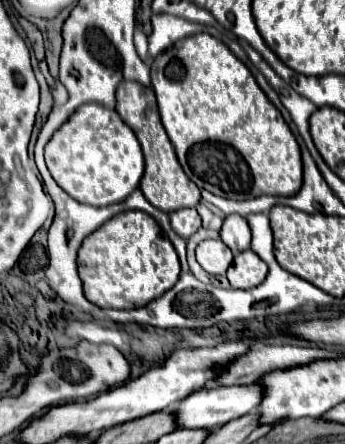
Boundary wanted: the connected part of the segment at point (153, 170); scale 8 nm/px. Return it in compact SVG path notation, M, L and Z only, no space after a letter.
M122 82L116 92L116 112L134 130L134 134L138 136L138 142L142 144L146 170L140 182L140 190L146 196L146 200L152 206L160 208L162 212L174 212L178 208L194 208L200 202L200 190L196 184L192 184L192 180L184 174L182 166L178 164L174 148L160 122L154 90L136 82Z

